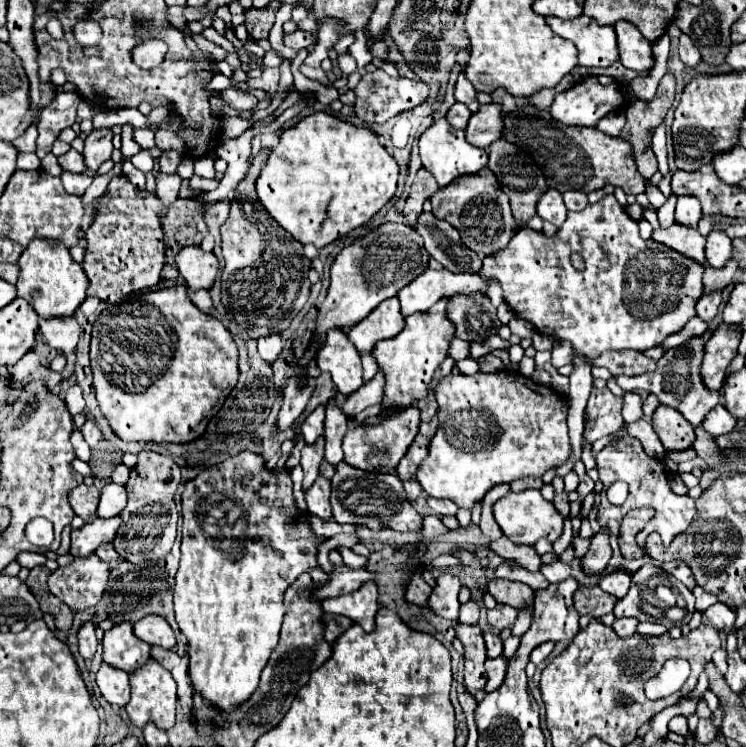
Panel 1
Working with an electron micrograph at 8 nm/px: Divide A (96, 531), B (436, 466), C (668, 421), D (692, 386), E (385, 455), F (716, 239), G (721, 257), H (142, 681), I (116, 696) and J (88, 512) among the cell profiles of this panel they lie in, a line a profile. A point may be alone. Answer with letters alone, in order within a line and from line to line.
A
B
C
D
E
F G
H
I
J

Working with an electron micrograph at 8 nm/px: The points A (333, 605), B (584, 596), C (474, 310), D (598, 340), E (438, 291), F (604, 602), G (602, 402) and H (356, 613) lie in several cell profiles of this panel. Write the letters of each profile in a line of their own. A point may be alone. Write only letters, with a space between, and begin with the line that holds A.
A H
B F
C
D
E
G

